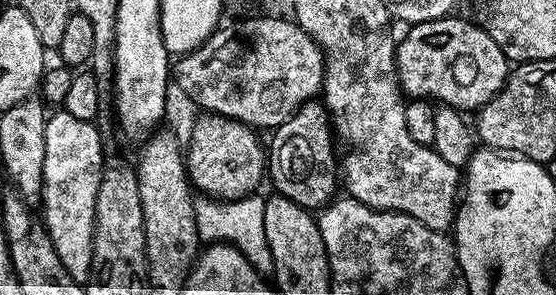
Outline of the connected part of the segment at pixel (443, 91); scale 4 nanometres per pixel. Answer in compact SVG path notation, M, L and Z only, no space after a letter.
M456 16L411 26L396 47L396 74L401 90L409 98L435 99L449 109L479 111L504 90L510 62L502 47L490 39L483 24L475 25Z

